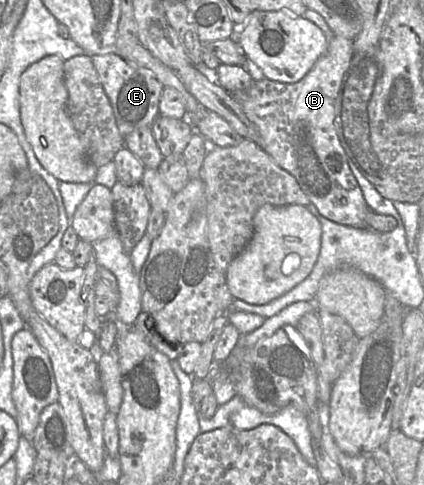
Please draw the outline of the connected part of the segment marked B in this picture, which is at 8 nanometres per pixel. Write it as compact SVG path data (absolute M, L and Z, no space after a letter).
M333 36L326 52L297 83L264 78L254 81L247 90L230 94L258 127L262 149L297 180L322 216L338 224L366 229L365 218L369 208L350 168L335 125L336 100L354 56L353 44L354 40Z

